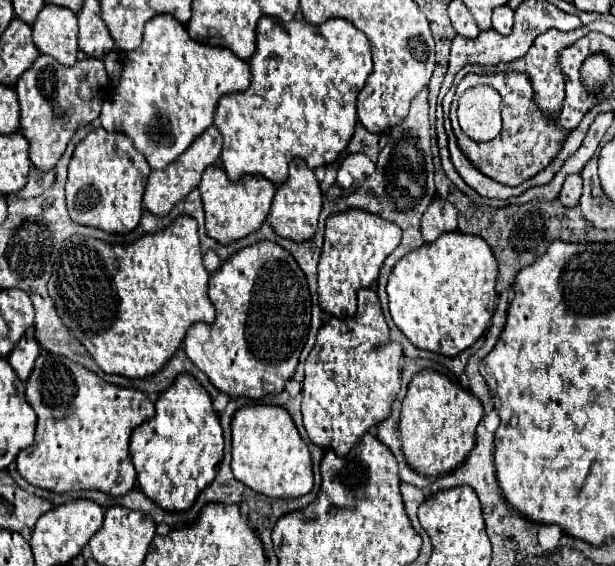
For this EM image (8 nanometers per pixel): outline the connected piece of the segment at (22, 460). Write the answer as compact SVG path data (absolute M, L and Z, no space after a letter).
M41 351L39 359L35 361L35 371L27 381L25 395L27 395L27 403L33 407L37 415L37 431L35 431L35 443L29 449L29 455L25 455L25 451L17 455L17 469L29 485L35 485L53 493L97 489L113 497L125 495L135 487L137 477L131 463L129 439L133 429L139 423L155 415L155 405L143 391L111 385L103 381L99 375L91 373L89 369L85 369L83 365L67 357Z

